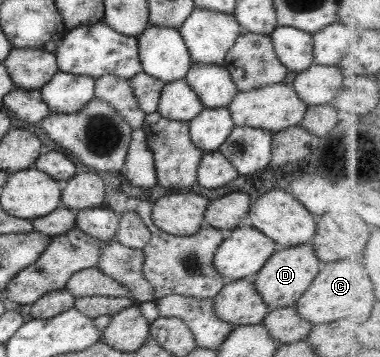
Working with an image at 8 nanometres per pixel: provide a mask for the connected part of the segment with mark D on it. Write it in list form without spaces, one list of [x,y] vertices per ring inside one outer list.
[[[310,243],[298,244],[298,246],[279,247],[268,260],[258,269],[253,287],[260,295],[262,302],[266,304],[268,311],[276,308],[294,306],[294,303],[302,296],[306,286],[312,282],[312,278],[318,272],[318,260],[312,252]]]

